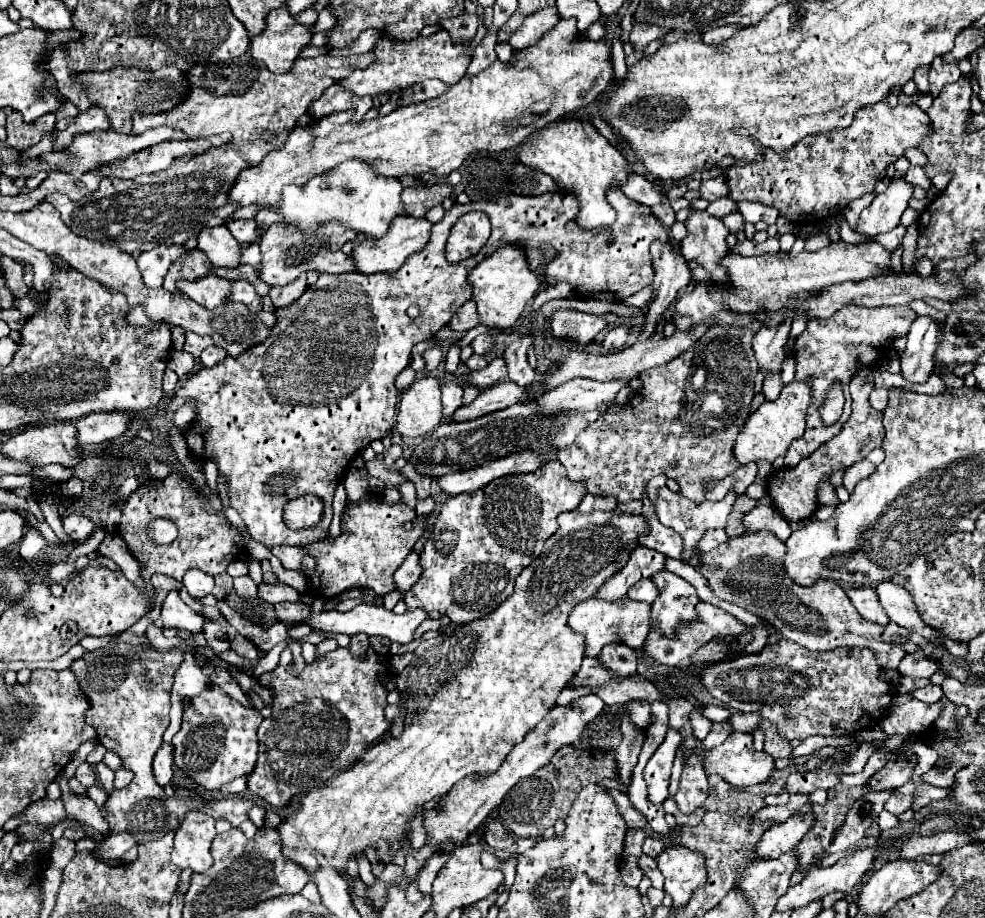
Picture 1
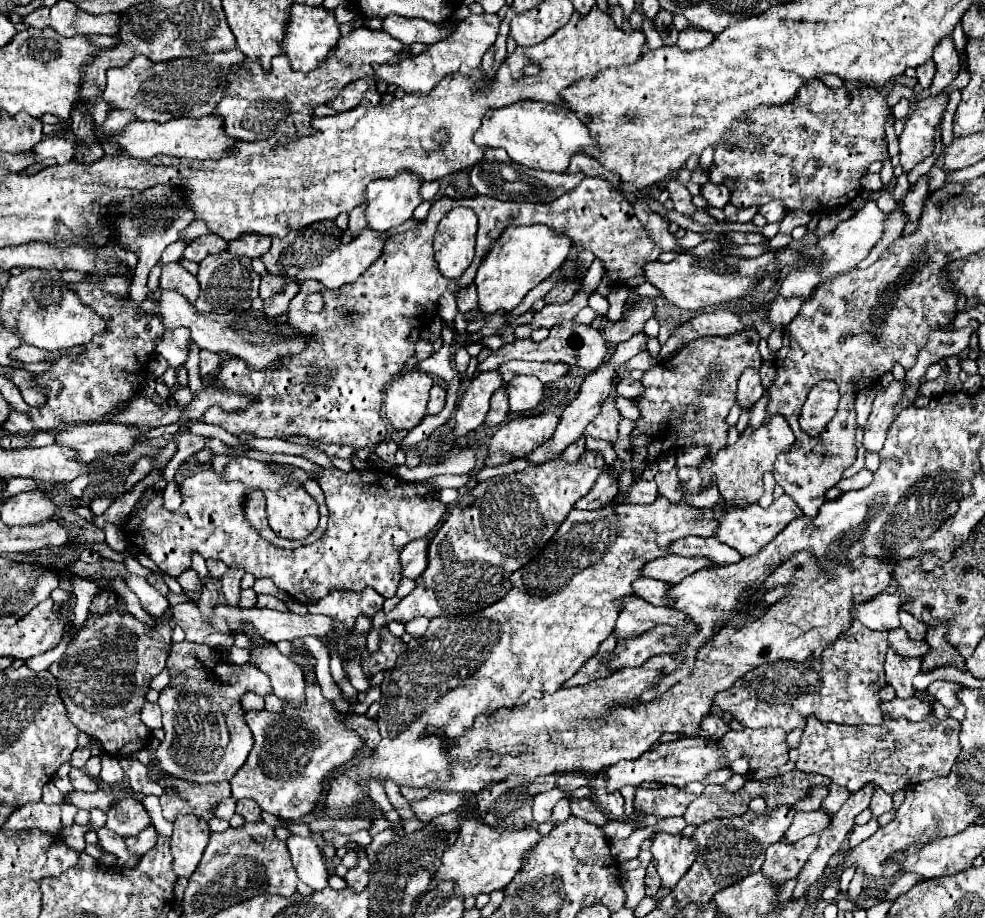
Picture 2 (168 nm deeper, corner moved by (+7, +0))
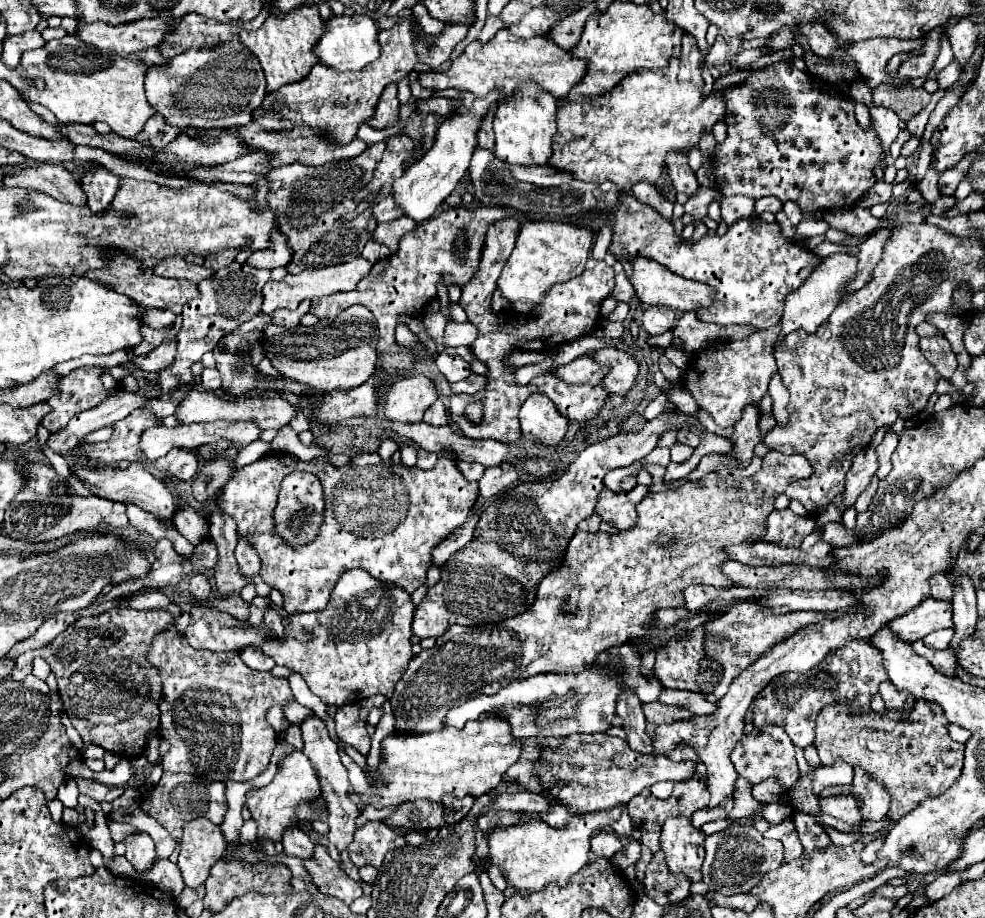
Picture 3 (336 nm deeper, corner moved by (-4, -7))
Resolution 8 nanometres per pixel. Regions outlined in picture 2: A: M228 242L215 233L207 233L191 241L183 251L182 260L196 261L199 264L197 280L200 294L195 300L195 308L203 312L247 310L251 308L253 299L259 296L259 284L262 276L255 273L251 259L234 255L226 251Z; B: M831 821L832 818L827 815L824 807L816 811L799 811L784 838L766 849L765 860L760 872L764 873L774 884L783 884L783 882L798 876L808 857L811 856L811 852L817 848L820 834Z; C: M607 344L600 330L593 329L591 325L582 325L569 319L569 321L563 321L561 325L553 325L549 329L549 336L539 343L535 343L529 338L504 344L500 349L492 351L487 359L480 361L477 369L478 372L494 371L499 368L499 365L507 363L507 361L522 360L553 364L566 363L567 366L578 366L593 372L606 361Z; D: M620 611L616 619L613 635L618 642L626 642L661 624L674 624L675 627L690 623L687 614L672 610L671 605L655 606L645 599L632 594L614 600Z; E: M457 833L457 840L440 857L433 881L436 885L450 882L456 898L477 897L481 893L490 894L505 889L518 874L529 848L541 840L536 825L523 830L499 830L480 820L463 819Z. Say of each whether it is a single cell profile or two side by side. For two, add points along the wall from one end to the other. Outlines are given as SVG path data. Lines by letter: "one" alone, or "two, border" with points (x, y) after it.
A: two, border (225, 250), (209, 252), (199, 263)
B: two, border (819, 834), (808, 834), (794, 842), (788, 842), (783, 839)
C: one
D: one
E: one

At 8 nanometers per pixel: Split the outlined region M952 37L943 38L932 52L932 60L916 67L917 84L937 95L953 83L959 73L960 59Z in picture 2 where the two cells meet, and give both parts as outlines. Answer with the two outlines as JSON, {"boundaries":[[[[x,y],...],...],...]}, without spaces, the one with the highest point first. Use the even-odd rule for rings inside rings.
{"boundaries":[[[[952,37],[943,38],[932,52],[932,62],[935,63],[935,73],[928,90],[930,95],[937,95],[953,83],[959,73],[960,59],[957,56]]],[[[932,60],[915,68],[917,84],[923,89],[928,89],[935,73],[935,63]]]]}

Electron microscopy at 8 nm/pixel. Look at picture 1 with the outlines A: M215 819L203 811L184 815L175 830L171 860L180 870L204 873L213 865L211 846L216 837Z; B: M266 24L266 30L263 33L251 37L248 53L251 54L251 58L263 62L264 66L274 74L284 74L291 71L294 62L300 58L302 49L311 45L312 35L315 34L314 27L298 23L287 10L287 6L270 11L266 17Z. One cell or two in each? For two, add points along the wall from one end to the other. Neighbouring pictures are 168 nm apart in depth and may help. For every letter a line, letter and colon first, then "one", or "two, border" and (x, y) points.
A: one
B: one

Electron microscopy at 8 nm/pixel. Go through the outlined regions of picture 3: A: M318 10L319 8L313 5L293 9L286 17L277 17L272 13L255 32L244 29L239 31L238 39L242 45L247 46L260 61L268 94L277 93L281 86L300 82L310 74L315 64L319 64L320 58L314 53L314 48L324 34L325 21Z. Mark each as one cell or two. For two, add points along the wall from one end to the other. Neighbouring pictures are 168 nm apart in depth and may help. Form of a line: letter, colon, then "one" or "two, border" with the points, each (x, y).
A: one

